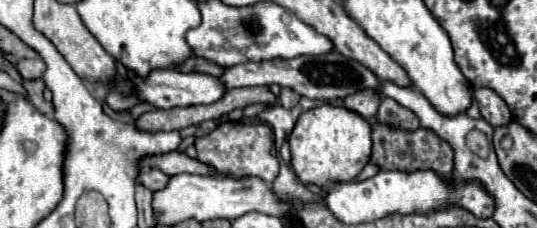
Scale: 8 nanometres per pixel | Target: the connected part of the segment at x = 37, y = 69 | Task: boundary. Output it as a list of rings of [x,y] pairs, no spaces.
[[[40,58],[20,60],[20,62],[16,64],[16,68],[18,68],[18,72],[20,72],[20,76],[22,76],[24,80],[42,78],[42,74],[44,74],[44,70],[46,70],[46,66],[44,66],[44,62],[42,62]]]

